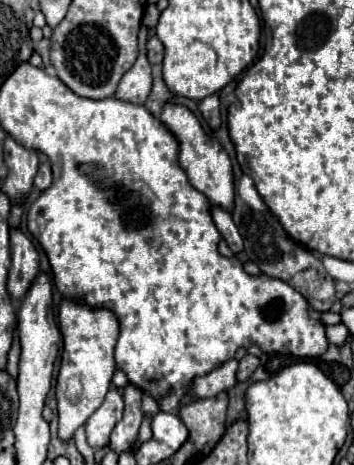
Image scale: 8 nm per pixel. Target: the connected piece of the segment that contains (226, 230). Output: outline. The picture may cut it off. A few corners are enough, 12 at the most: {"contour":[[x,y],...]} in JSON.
{"contour":[[211,209],[219,233],[233,253],[243,251],[243,239],[231,215]]}

